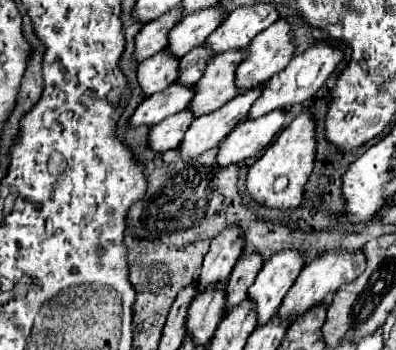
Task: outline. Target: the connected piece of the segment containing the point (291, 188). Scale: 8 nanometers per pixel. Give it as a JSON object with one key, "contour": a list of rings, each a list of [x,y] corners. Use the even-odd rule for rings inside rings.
{"contour":[[[305,107],[303,113],[295,117],[291,125],[285,127],[281,135],[267,147],[265,155],[255,161],[255,165],[249,169],[249,175],[247,175],[247,191],[257,203],[263,203],[277,211],[289,211],[299,207],[299,203],[303,201],[305,183],[313,171],[315,149],[317,149],[315,129],[317,125],[313,119],[313,107]],[[279,177],[287,177],[287,185],[281,191],[275,191],[275,181]]]}

